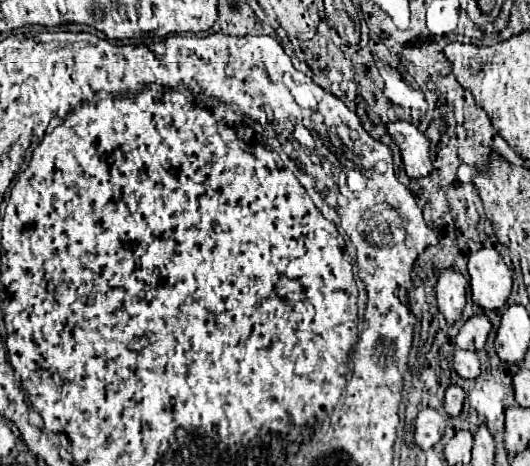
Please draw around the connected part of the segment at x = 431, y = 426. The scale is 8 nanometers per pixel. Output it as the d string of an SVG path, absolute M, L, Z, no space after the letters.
M424 408L414 424L414 442L420 450L428 450L436 442L440 442L444 430L446 430L446 418L434 408Z

